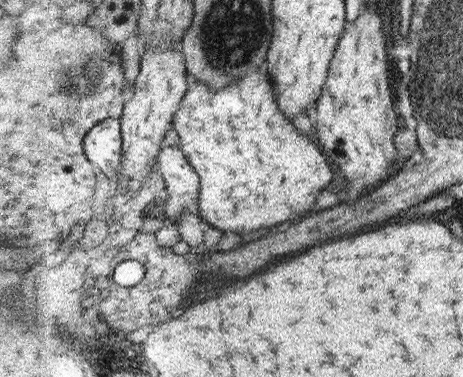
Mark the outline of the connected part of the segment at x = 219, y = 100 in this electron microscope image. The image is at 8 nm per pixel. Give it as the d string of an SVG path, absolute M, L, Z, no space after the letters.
M256 68L248 76L222 89L208 87L206 81L189 76L190 90L178 112L174 127L181 137L180 147L202 178L197 210L202 217L225 232L250 234L260 228L274 228L286 220L306 214L318 192L332 180L332 168L320 148L300 134L281 108L276 83L268 68Z

